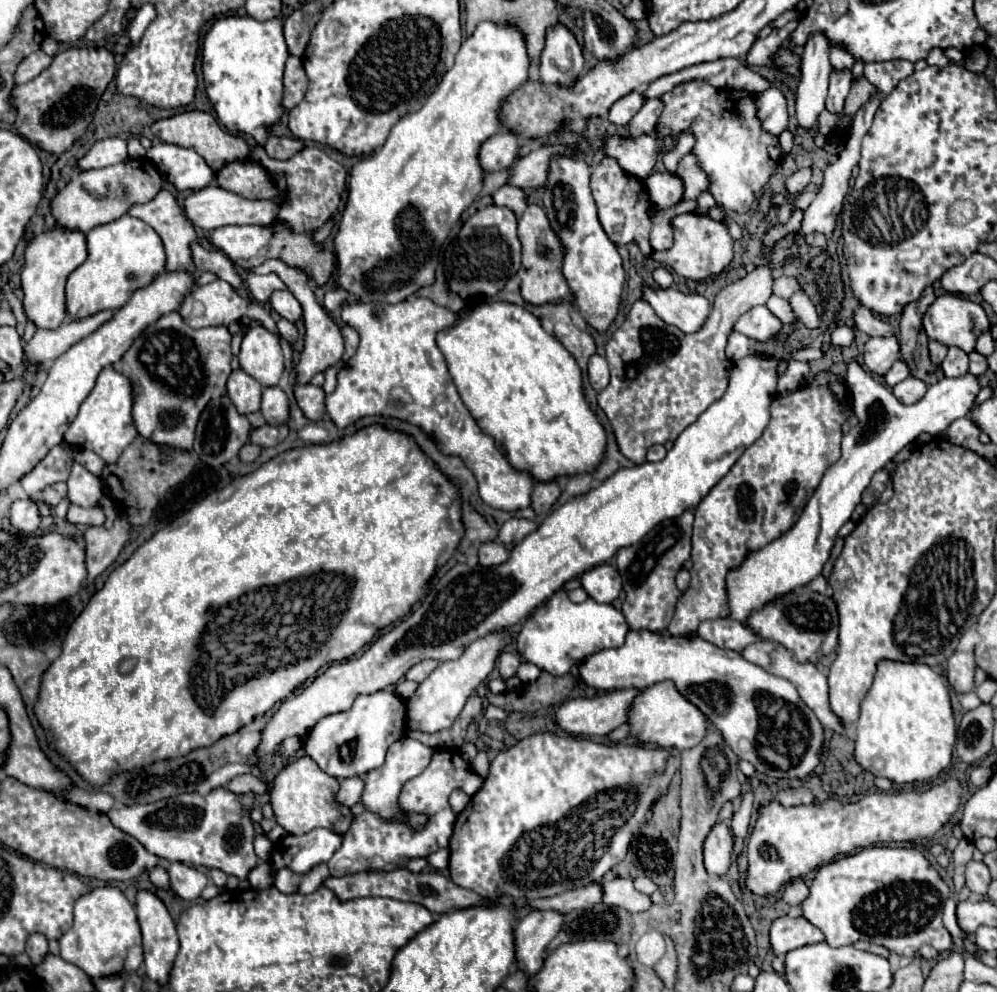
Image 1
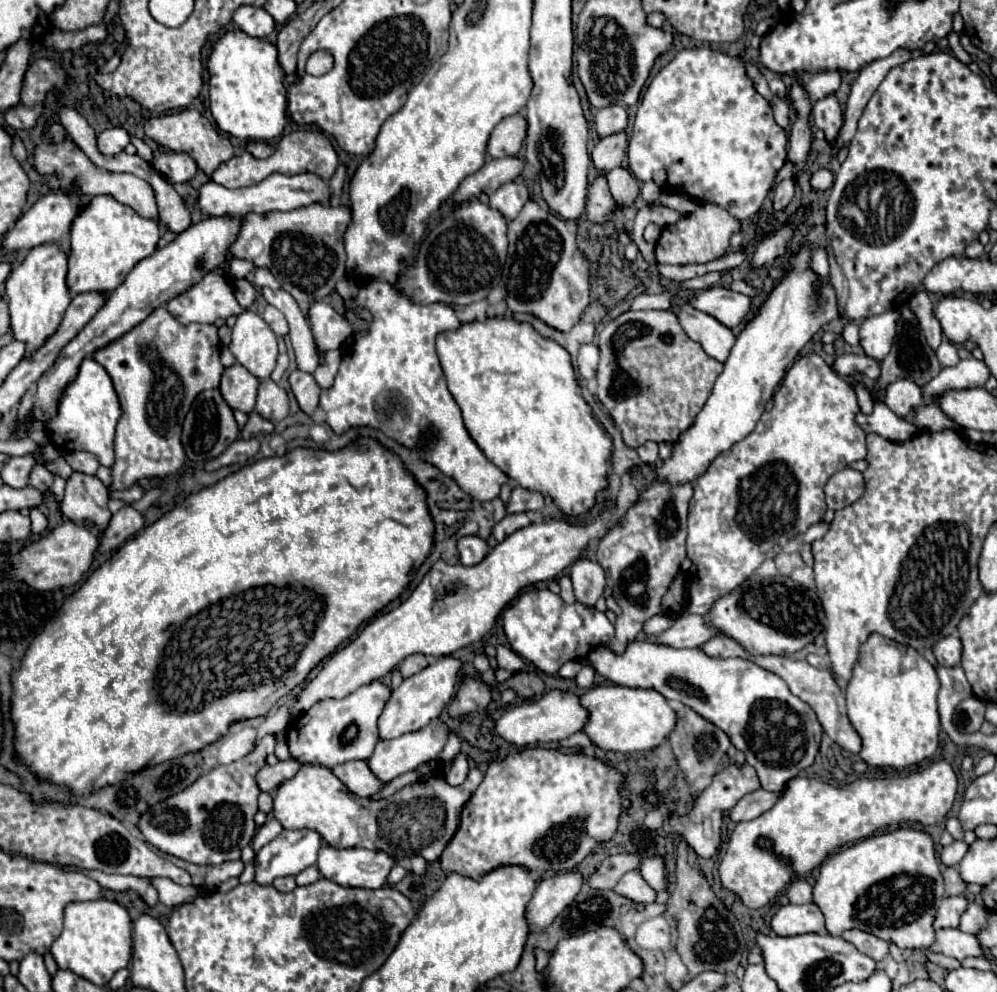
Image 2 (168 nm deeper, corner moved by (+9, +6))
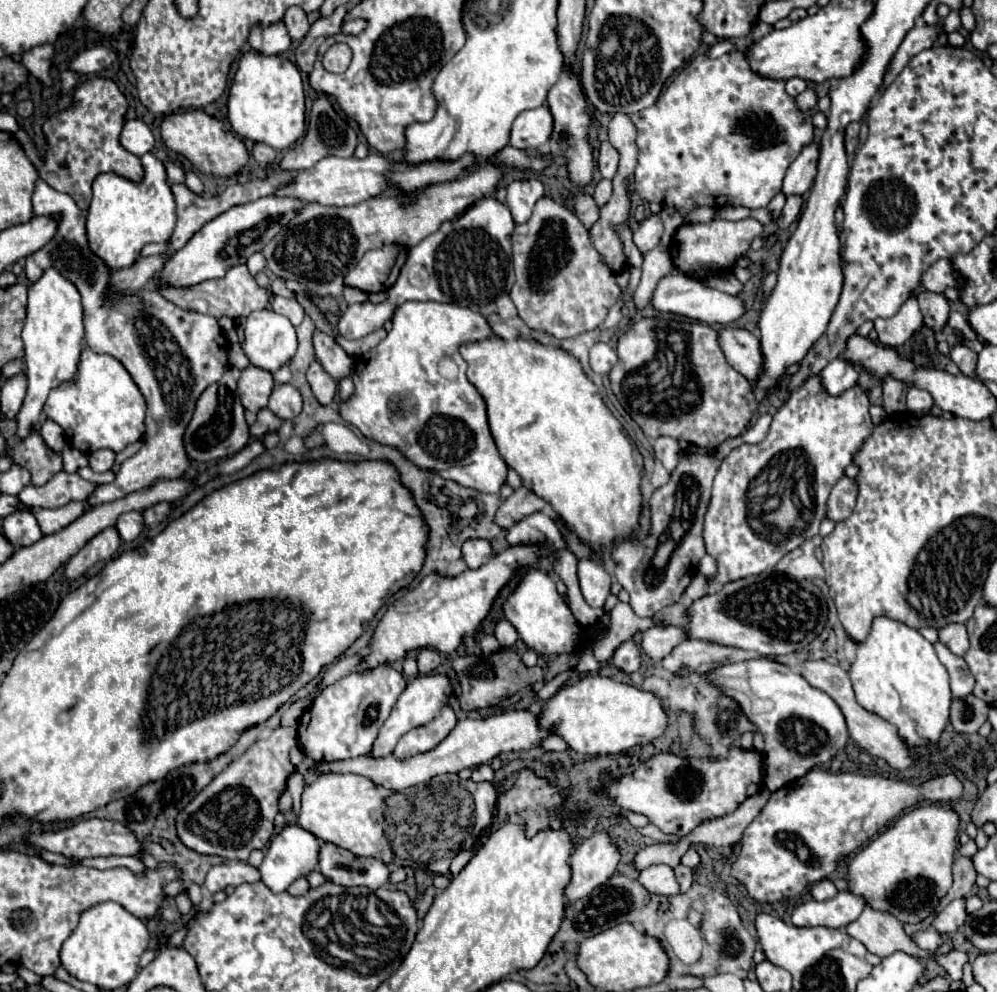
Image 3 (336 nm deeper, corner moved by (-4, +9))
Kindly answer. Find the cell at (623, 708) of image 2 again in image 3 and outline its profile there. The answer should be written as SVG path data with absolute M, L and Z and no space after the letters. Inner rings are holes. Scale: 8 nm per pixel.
M587 675L575 685L561 687L559 693L545 703L537 719L539 729L559 735L569 749L591 757L615 755L635 745L651 743L667 729L667 715L653 693L601 675Z

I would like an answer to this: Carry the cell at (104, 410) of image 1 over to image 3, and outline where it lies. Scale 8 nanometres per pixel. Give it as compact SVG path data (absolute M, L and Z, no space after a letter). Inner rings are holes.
M91 349L81 353L79 375L75 381L53 389L43 407L47 419L61 425L69 443L81 453L97 449L123 451L129 443L135 443L145 429L145 397L127 373L127 369L111 355L99 355Z

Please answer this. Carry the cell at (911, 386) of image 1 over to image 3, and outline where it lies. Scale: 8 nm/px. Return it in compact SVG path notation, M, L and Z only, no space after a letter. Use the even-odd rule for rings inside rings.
M911 387L911 389L907 391L907 409L909 409L913 415L917 415L917 417L927 415L931 407L933 407L933 399L931 399L931 395L929 395L927 391L917 389L917 387Z

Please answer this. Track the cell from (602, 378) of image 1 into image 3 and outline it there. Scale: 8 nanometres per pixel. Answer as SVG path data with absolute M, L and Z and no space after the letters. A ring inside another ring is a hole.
M595 343L589 355L591 355L591 367L599 375L607 375L617 361L617 351L607 343Z

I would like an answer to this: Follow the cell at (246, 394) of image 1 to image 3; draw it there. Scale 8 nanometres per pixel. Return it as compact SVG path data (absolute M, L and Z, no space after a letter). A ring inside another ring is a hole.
M253 365L243 369L239 377L239 397L241 397L243 407L253 413L261 411L263 407L267 407L273 387L275 383L269 371L253 367Z

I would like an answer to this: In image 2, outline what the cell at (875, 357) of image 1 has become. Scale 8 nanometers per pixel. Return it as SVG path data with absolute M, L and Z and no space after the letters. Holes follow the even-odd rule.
M884 312L880 316L870 316L860 326L860 346L866 356L874 360L882 360L892 346L896 336L896 318L898 312Z

